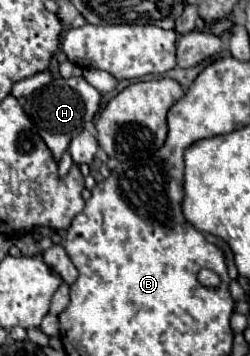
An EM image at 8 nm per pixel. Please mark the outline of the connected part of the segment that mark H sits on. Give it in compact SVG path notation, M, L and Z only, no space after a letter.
M55 78L47 86L35 90L25 100L25 112L33 120L39 136L47 144L47 148L53 154L53 160L59 162L61 154L67 150L73 134L79 134L85 126L85 122L93 120L101 104L101 94L89 86L83 78Z

